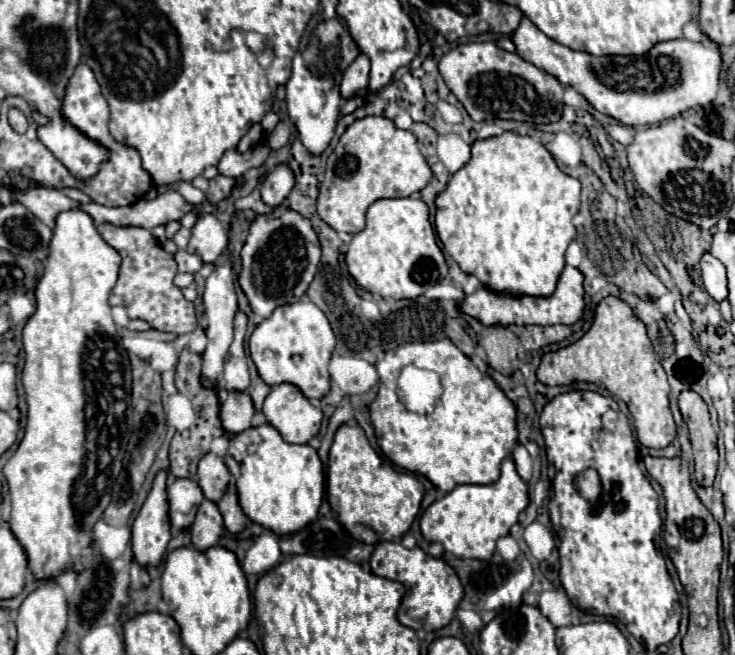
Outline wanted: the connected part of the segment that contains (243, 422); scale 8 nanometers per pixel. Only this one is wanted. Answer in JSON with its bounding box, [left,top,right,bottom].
[220,392,254,438]

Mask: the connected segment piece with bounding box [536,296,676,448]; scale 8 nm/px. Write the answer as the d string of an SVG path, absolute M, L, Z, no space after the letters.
M606 296L598 302L594 322L578 342L556 352L546 352L536 374L548 386L592 382L622 398L634 418L638 442L646 448L666 448L676 438L676 424L668 406L670 386L666 372L654 356L644 322L616 296Z

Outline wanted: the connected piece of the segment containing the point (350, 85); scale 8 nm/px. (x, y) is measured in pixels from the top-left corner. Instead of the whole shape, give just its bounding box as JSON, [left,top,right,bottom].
[340,54,370,98]

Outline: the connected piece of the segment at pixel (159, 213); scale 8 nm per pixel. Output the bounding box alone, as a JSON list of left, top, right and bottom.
[130,190,194,230]

